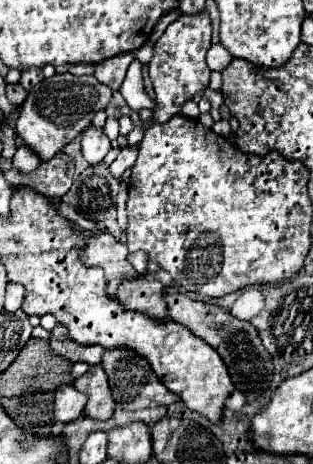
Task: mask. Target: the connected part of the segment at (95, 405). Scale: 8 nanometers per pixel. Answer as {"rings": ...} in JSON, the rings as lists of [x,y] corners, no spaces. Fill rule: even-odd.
{"rings":[[[101,364],[97,366],[89,366],[89,370],[77,378],[73,382],[73,386],[79,392],[89,394],[87,406],[85,406],[85,414],[95,418],[95,420],[107,420],[113,416],[115,410],[115,400],[111,396],[109,384],[107,384],[107,374],[101,368]]]}

